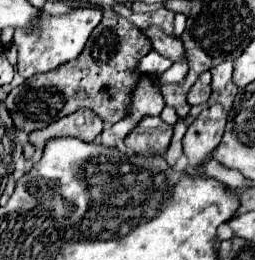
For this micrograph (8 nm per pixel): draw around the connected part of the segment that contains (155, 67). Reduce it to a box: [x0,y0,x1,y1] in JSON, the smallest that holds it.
[139,55,173,75]

